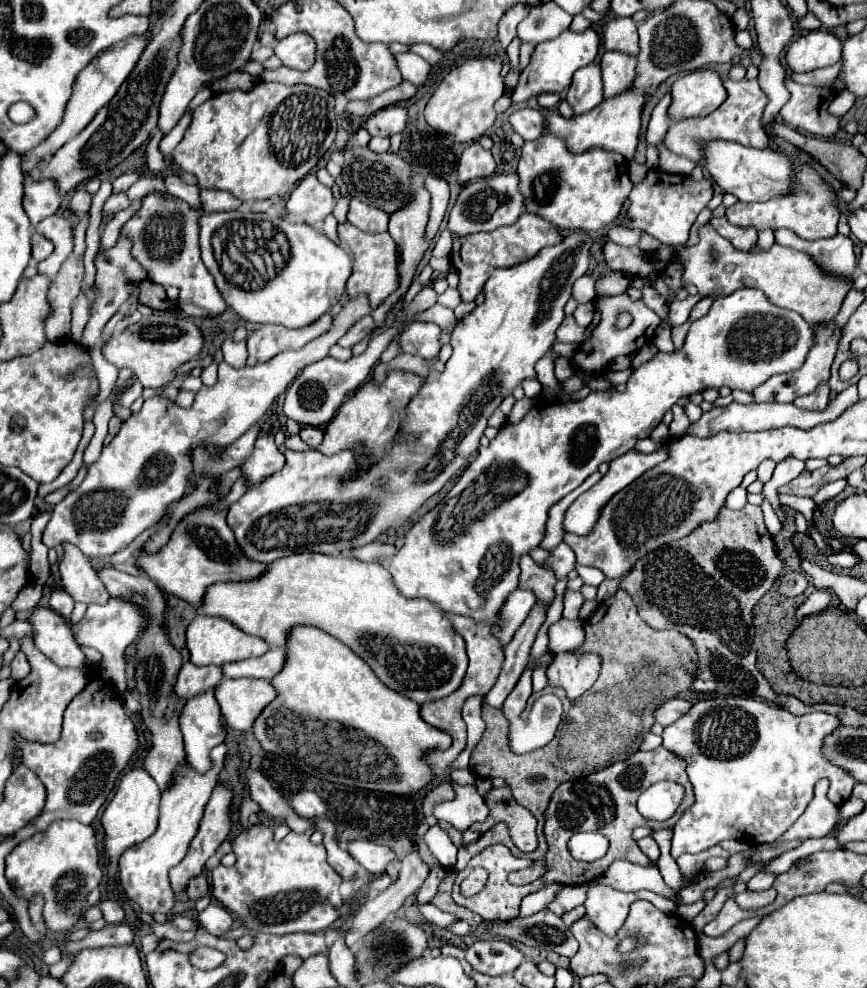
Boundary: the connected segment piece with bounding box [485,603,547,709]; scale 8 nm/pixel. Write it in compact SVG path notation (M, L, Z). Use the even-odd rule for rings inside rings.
M535 603L533 609L529 611L527 619L515 631L513 639L505 645L503 671L501 671L497 683L493 685L493 689L485 695L485 699L491 707L501 709L507 695L513 691L519 677L523 675L523 671L531 659L531 645L535 641L535 635L545 621L545 613L547 613L547 607L541 607L541 603Z

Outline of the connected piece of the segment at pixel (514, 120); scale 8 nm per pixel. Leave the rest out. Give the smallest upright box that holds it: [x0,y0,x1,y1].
[509,107,543,141]

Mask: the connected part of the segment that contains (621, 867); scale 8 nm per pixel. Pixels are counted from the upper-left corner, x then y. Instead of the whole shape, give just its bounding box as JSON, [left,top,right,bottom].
[597,861,680,905]

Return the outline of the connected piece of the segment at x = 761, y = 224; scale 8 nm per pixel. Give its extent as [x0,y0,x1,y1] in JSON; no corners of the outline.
[725,161,839,239]

